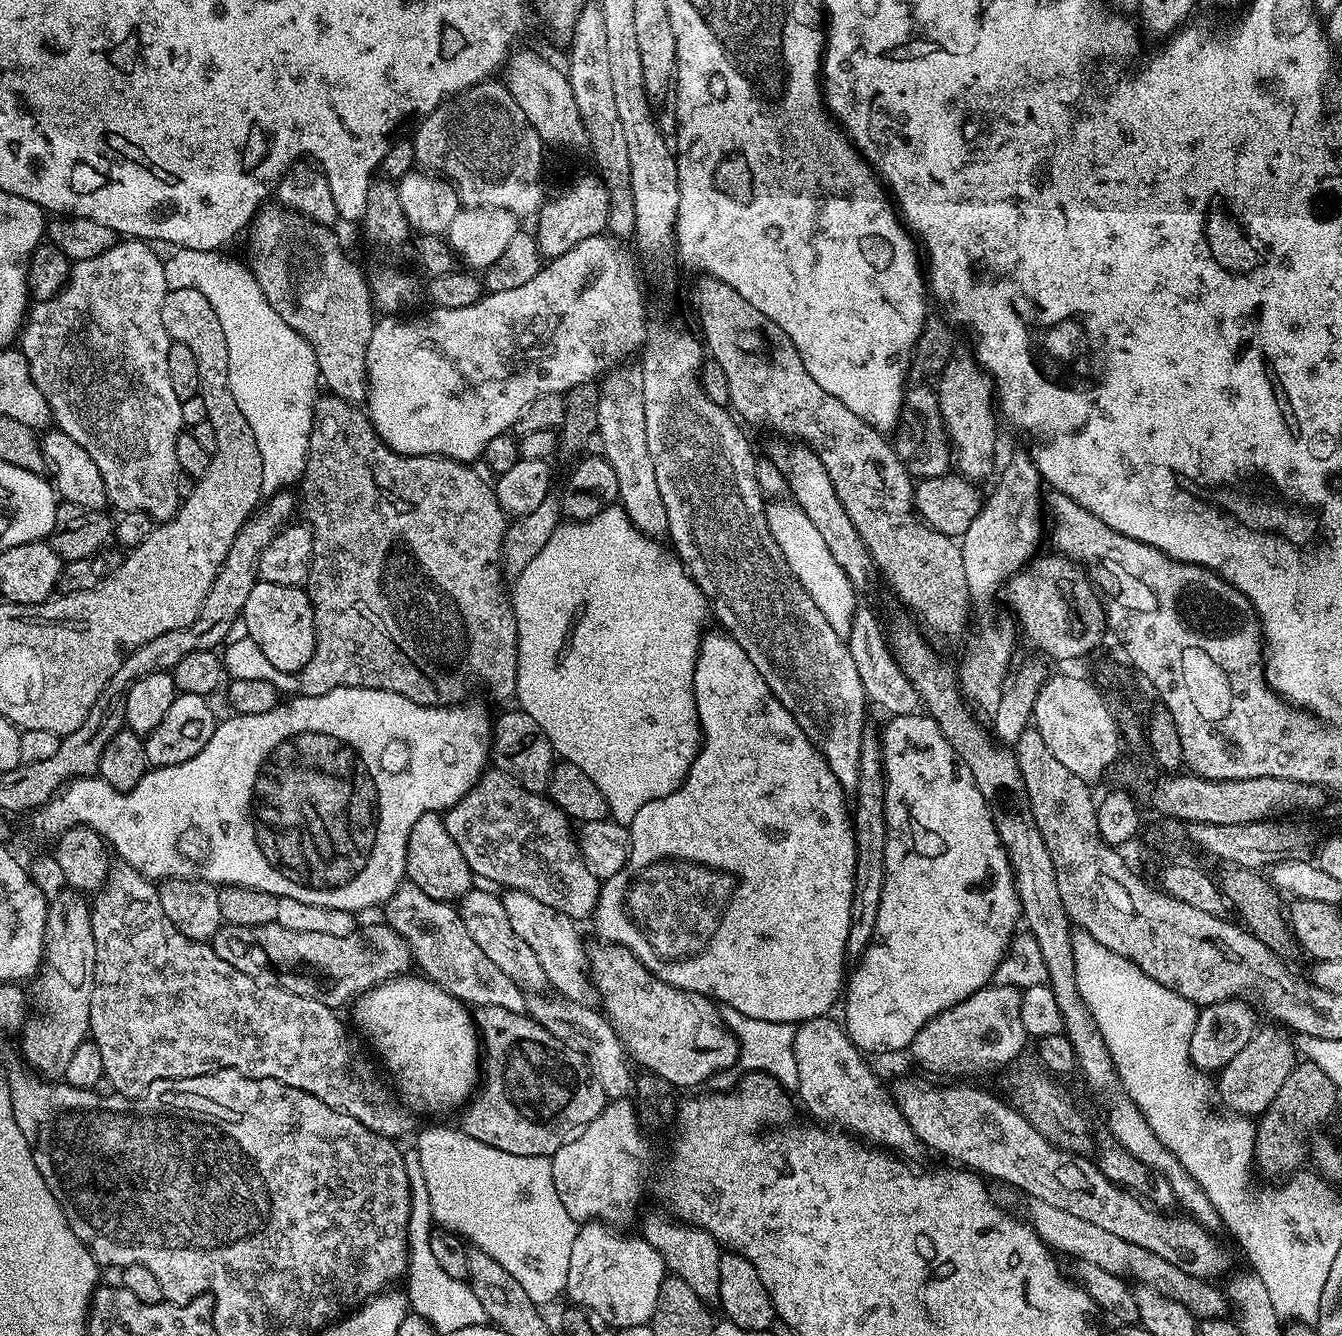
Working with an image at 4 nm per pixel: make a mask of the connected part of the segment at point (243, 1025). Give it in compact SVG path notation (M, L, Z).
M113 867L109 871L104 887L100 889L95 897L95 900L97 899L96 905L92 904L90 908L96 960L91 972L92 993L90 994L88 1031L91 1040L98 1046L98 1050L102 1054L104 1080L107 1083L112 1083L114 1091L121 1092L124 1096L132 1096L131 1098L139 1098L149 1088L159 1085L161 1082L185 1080L195 1076L208 1076L211 1072L231 1070L241 1072L244 1076L253 1076L259 1080L281 1080L286 1086L306 1090L310 1094L314 1094L314 1098L326 1102L334 1110L338 1110L342 1114L350 1114L350 1118L362 1122L362 1126L366 1126L375 1136L385 1140L399 1141L399 1136L404 1136L411 1130L412 1116L404 1109L403 1102L405 1103L405 1101L395 1091L392 1093L384 1085L385 1077L383 1075L380 1077L376 1073L376 1068L378 1069L377 1061L369 1055L363 1043L360 1045L358 1041L352 1040L351 1034L344 1029L343 1022L336 1017L339 1015L333 1009L312 999L311 996L299 996L293 992L287 992L275 983L272 983L273 985L259 984L261 981L257 977L247 976L242 970L230 966L230 962L222 962L222 958L218 958L215 947L212 947L209 943L186 939L166 918L166 914L160 905L160 893L157 885L153 881L145 880L133 868L119 867Z

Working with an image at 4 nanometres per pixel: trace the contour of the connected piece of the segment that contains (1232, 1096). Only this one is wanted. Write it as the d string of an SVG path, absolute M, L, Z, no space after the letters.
M1257 1031L1249 1043L1234 1055L1228 1065L1218 1072L1220 1077L1220 1100L1227 1111L1249 1118L1256 1118L1265 1112L1282 1084L1298 1063L1298 1053L1291 1039L1279 1036L1276 1032L1268 1034Z

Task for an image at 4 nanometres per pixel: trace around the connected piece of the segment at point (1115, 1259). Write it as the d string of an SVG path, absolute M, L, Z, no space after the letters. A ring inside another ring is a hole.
M1029 1199L1027 1223L1040 1235L1041 1240L1049 1249L1057 1248L1060 1252L1069 1252L1080 1260L1094 1263L1098 1260L1098 1266L1104 1270L1110 1270L1116 1275L1123 1275L1128 1271L1130 1275L1137 1276L1137 1281L1150 1284L1162 1294L1182 1302L1200 1318L1220 1318L1225 1315L1226 1296L1220 1292L1207 1279L1199 1278L1191 1273L1185 1272L1179 1265L1164 1261L1152 1252L1132 1245L1118 1234L1110 1234L1108 1230L1102 1230L1100 1226L1094 1226L1094 1222L1082 1222L1082 1218L1074 1218L1074 1214L1066 1214L1058 1210L1058 1206L1050 1206L1050 1202Z

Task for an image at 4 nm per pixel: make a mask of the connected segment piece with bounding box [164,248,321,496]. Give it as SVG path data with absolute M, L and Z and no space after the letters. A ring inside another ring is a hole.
M182 248L173 251L172 257L164 260L164 273L169 289L197 288L214 306L218 322L222 325L222 334L226 334L226 354L230 354L230 390L242 418L254 430L254 442L258 442L258 454L262 459L262 488L264 495L269 496L281 491L296 474L303 469L308 459L308 443L318 391L316 384L321 383L320 371L314 350L293 328L282 320L272 309L266 294L256 284L249 269L236 260L227 260L219 251L203 252Z

